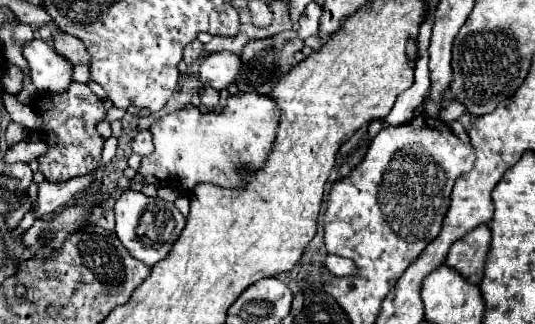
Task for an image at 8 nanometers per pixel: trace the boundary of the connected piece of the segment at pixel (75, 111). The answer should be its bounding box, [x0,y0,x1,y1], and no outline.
[31,83,105,181]

